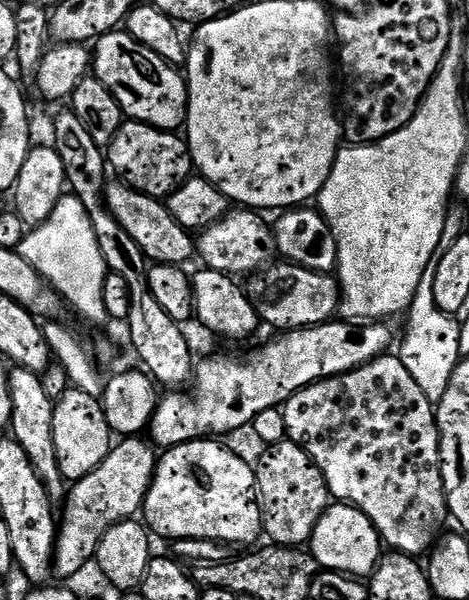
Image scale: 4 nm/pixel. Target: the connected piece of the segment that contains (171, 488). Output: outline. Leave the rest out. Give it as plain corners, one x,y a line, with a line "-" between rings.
221,440
189,441
159,456
146,502
140,510
147,530
155,538
170,537
171,542
210,539
237,547
250,545
263,536
255,466
218,441

